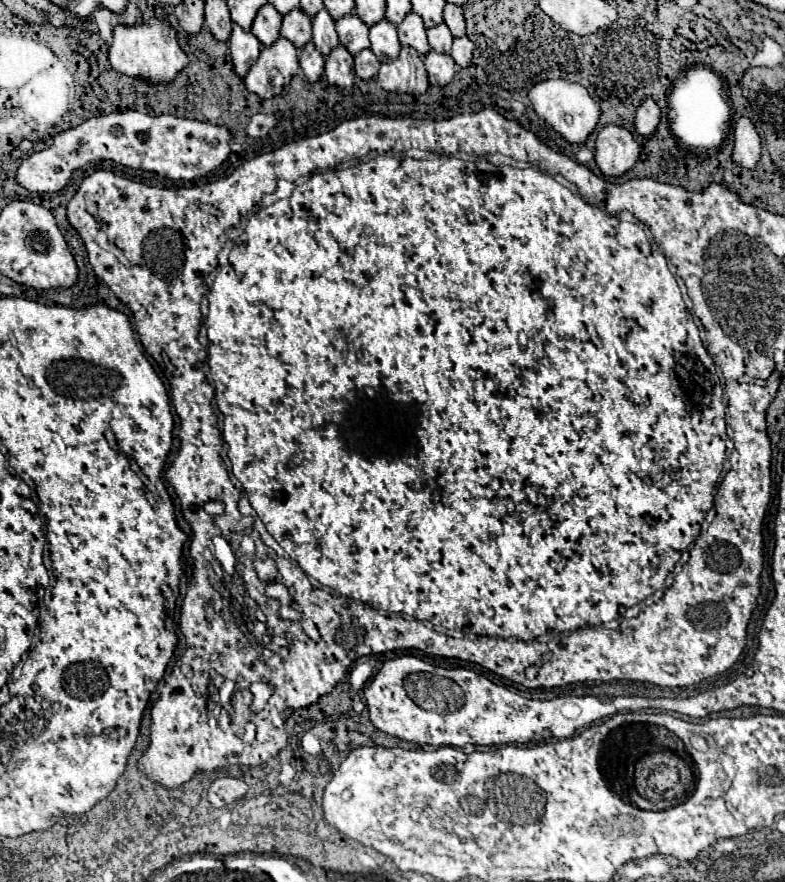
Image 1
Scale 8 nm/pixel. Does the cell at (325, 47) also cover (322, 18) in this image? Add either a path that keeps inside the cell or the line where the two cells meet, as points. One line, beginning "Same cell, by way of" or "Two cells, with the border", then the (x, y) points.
Same cell, by way of (319, 41)

